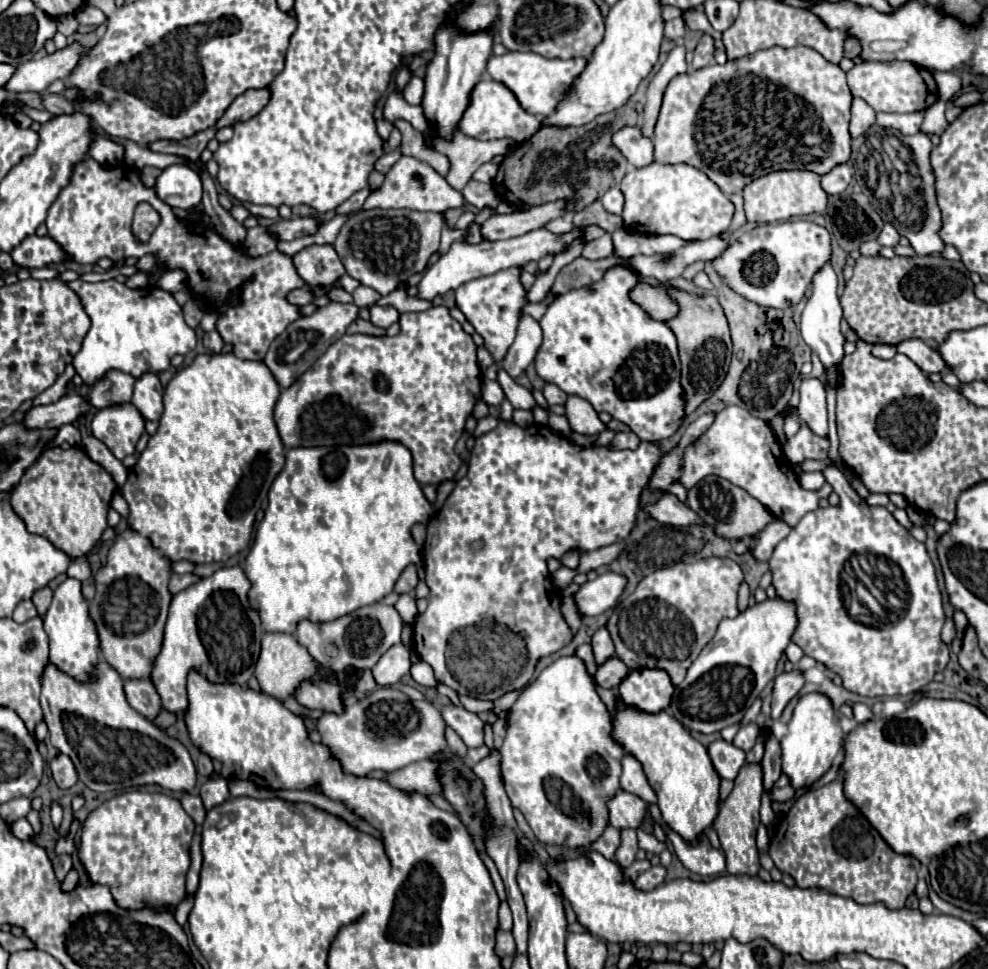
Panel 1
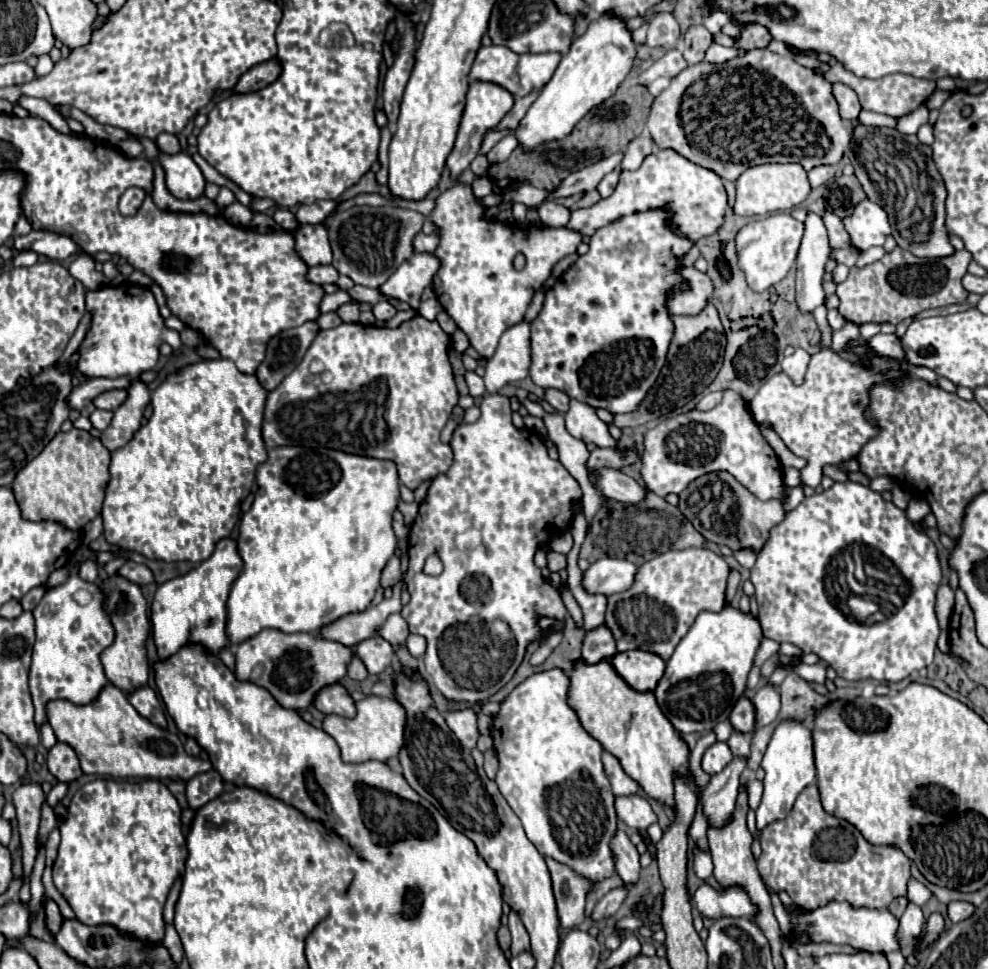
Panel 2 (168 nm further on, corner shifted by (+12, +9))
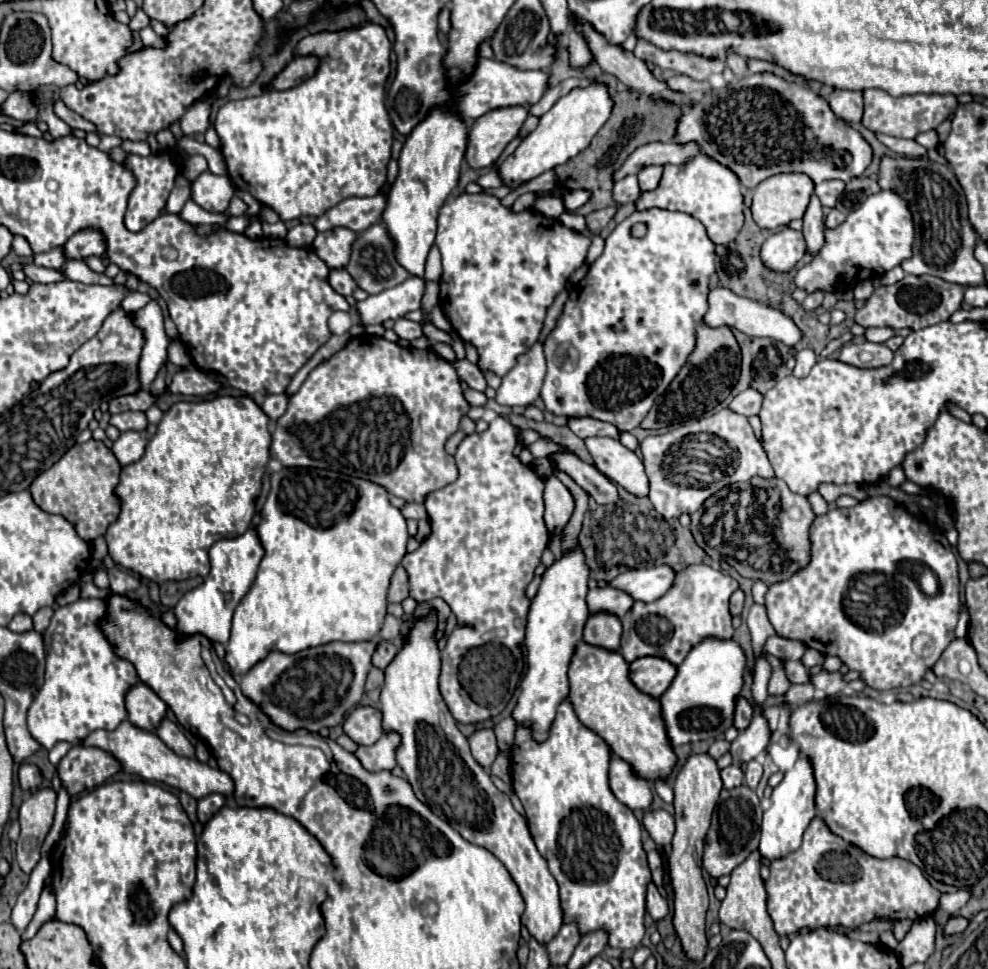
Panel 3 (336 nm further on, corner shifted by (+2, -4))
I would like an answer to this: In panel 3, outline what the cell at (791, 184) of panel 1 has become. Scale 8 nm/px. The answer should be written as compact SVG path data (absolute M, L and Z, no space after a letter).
M776 174L776 176L770 176L766 180L762 180L756 188L754 188L754 202L752 202L752 218L754 222L760 226L760 228L780 228L780 226L786 226L788 222L796 220L796 218L802 218L806 208L808 208L808 202L810 202L810 196L814 192L814 182L806 176L806 174Z

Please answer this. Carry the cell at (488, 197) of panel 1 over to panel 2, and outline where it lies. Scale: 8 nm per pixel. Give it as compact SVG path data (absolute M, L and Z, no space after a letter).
M482 81L470 83L468 95L466 95L466 109L464 109L464 115L462 115L458 137L456 137L454 149L452 149L452 153L448 155L448 161L446 161L452 177L460 177L460 173L470 167L472 159L480 151L480 143L484 141L484 135L500 123L500 119L512 109L512 105L514 105L514 97L508 91L504 91L504 87L496 87L494 83L482 83Z

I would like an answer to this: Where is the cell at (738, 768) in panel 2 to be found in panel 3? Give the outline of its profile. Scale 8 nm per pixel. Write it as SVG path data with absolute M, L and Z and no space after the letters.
M738 786L732 790L722 790L716 810L712 814L712 826L706 834L706 848L704 848L704 868L712 878L720 878L722 874L730 874L746 856L758 848L760 842L760 822L762 822L762 808L758 796L748 786Z

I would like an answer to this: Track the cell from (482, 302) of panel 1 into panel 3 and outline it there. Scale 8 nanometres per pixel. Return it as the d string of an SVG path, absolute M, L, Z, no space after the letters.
M460 194L440 208L436 246L442 254L444 268L440 278L442 312L458 336L476 346L480 354L480 370L504 376L516 364L516 356L524 354L538 340L548 306L566 286L572 272L586 262L590 238L562 226L558 220L546 218L536 210L514 214L510 208L504 208L496 196Z

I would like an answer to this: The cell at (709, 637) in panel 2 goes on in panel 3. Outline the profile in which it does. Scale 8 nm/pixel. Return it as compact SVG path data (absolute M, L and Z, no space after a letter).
M708 636L690 650L690 654L678 666L674 682L660 698L662 716L672 746L700 742L708 738L718 740L734 724L734 708L744 686L744 672L744 650L732 638L722 640Z

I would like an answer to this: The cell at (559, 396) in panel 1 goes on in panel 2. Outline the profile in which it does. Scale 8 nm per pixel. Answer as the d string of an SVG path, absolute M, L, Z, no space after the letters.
M548 389L546 391L546 401L558 411L558 413L566 413L568 411L568 403L570 403L570 397L564 395L562 391L556 391L556 389Z

